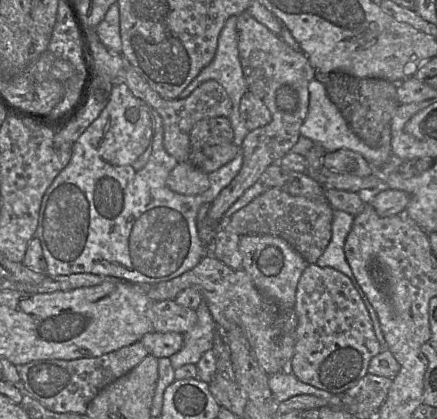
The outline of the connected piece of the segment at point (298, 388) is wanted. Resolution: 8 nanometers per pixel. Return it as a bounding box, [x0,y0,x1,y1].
[268,371,336,403]

